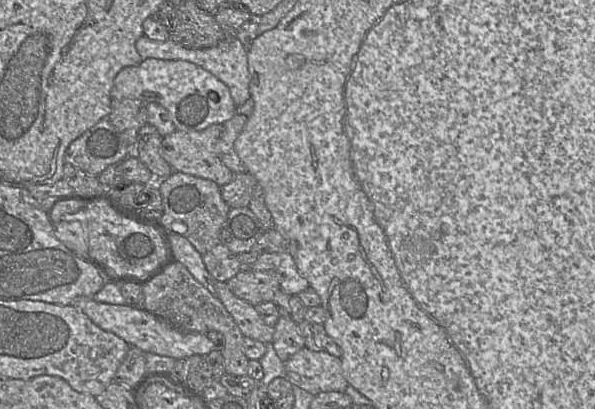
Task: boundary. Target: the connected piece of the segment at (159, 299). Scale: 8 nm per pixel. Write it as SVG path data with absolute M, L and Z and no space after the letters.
M179 262L166 266L149 283L142 286L144 309L168 322L182 333L207 335L216 331L222 335L222 356L225 372L236 376L249 374L249 359L243 351L243 334L222 302L201 285Z

